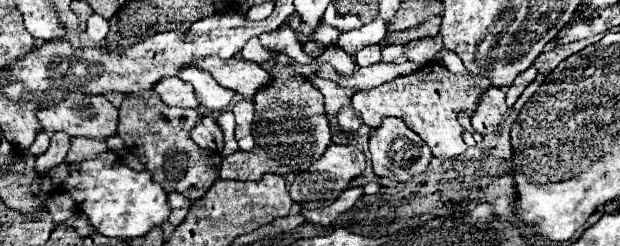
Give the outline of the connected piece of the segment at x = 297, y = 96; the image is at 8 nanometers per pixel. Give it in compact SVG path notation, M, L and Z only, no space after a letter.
M276 66L270 72L274 78L270 86L260 90L254 96L256 118L254 118L254 150L235 153L222 158L220 178L228 180L260 180L264 174L274 172L286 176L288 172L302 172L316 162L326 146L330 144L330 126L324 114L322 94L300 76L282 76L296 74L290 66Z

